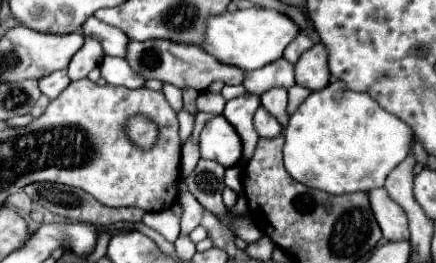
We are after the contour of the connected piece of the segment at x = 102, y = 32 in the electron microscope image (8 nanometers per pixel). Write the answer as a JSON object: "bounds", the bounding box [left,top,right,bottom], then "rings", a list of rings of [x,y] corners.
{"bounds":[82,18,128,58],"rings":[[[88,18],[82,26],[82,32],[84,36],[92,36],[96,38],[98,42],[102,42],[102,48],[104,48],[104,54],[108,56],[120,56],[124,58],[126,56],[126,46],[128,46],[128,36],[122,34],[122,30],[116,30],[104,22],[100,22],[98,18]]]}

